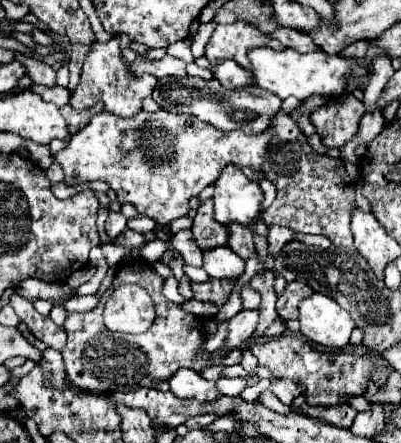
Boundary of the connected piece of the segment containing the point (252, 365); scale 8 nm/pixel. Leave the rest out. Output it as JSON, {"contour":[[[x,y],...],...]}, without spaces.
{"contour":[[[250,349],[242,352],[242,367],[248,372],[248,374],[258,377],[256,374],[256,368],[258,367],[258,360],[251,353]]]}

